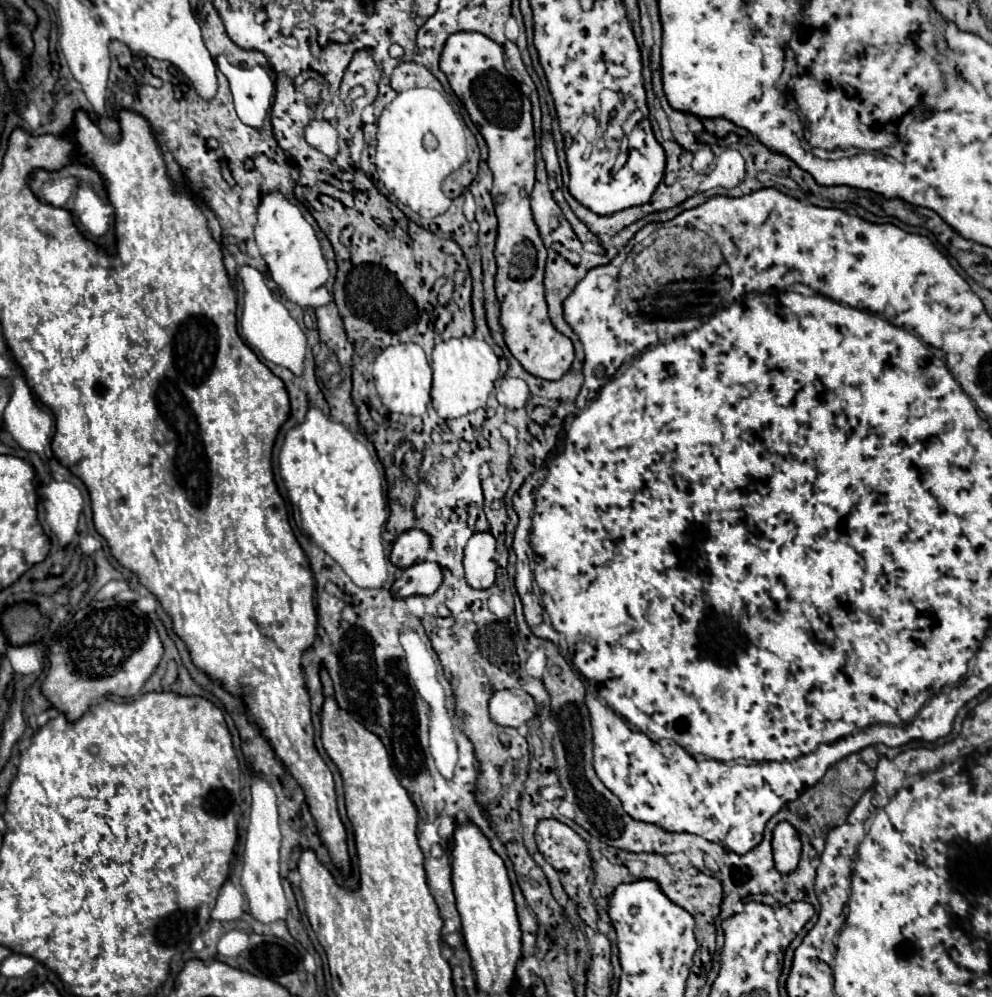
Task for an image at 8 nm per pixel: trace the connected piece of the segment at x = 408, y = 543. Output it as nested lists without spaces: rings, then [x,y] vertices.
[[[406,530],[400,534],[392,546],[390,562],[398,568],[408,568],[416,562],[424,562],[426,554],[430,550],[430,538],[422,530]]]

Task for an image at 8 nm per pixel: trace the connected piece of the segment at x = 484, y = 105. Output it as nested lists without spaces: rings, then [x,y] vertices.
[[[456,32],[448,36],[440,56],[440,70],[448,76],[454,94],[464,102],[490,150],[491,196],[500,222],[494,256],[498,264],[496,296],[502,312],[500,324],[504,328],[504,342],[512,356],[532,376],[542,380],[560,380],[574,362],[574,346],[570,338],[552,326],[544,300],[542,280],[548,254],[530,208],[536,152],[530,100],[520,92],[518,84],[506,70],[502,46],[480,32]]]

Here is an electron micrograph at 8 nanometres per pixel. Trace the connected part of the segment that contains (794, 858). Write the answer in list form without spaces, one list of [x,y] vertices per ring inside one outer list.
[[[780,822],[774,828],[772,836],[772,852],[774,852],[774,864],[776,870],[782,874],[792,872],[798,866],[800,858],[800,838],[792,824]]]

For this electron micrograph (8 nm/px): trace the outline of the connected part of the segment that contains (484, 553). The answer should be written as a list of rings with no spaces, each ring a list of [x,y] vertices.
[[[490,532],[474,534],[464,548],[466,580],[476,590],[486,590],[496,582],[496,540]]]

